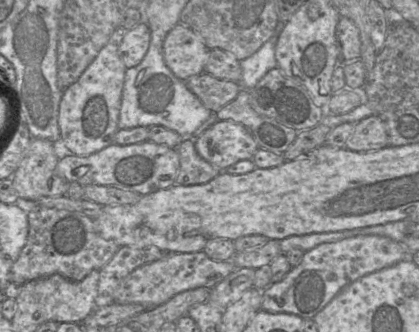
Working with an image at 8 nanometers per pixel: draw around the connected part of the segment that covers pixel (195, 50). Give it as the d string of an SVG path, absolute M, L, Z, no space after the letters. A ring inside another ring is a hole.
M178 23L163 42L163 58L167 67L180 80L205 70L209 48L188 26Z

